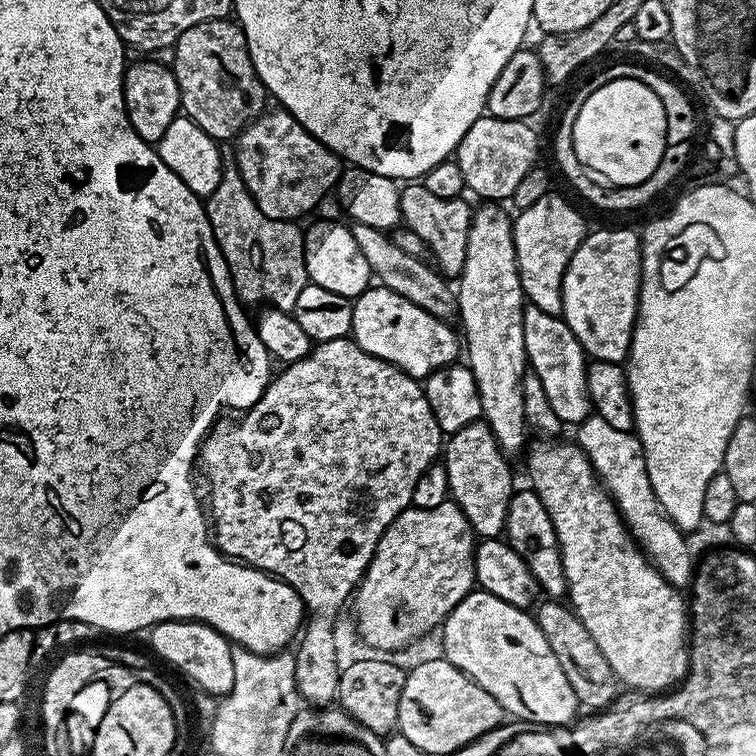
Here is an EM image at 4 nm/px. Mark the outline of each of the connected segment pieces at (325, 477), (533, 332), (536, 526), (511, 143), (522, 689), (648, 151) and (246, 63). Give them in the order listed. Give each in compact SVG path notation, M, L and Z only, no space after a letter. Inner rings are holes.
M351 338L319 341L312 352L306 354L306 358L281 367L269 379L262 398L258 398L256 405L247 409L241 416L244 417L237 424L231 424L230 421L224 420L225 418L217 419L200 444L198 468L199 471L204 471L204 476L208 479L208 492L212 495L210 528L214 533L214 543L225 556L231 556L232 559L257 568L258 571L277 580L283 580L300 595L310 619L306 624L308 640L301 639L300 649L295 649L294 652L296 690L300 693L301 701L312 706L328 706L337 699L342 671L340 652L336 649L336 636L332 633L336 615L343 610L344 603L347 600L349 603L350 597L355 593L357 584L374 558L374 550L382 534L386 534L386 526L390 526L390 522L394 522L398 514L410 507L414 486L418 486L418 478L422 478L422 474L431 464L437 463L442 452L442 433L434 418L434 410L430 410L430 402L426 402L423 383L415 376L407 376L401 368L394 367L390 362L374 358L374 354L366 354L366 350L359 348L356 341Z
M525 307L522 318L522 330L526 342L528 368L538 374L542 387L546 390L546 398L554 414L558 414L561 425L577 426L592 415L590 390L586 388L586 374L589 361L586 359L584 347L574 338L574 330L560 316L546 314L546 310Z
M531 490L513 491L510 506L506 510L506 522L503 535L510 547L520 555L522 562L530 570L536 580L539 591L548 598L560 598L567 593L568 583L562 570L562 554L558 546L558 534L554 534L554 522L550 522L550 514L546 514L546 506L542 506L542 498Z
M482 115L456 147L454 158L462 166L464 187L484 202L511 201L514 190L532 168L537 167L540 156L540 136L528 120L507 120Z
M474 590L458 606L454 606L451 614L444 619L443 659L448 660L458 670L465 672L486 694L494 694L497 702L504 707L509 717L520 722L531 722L536 726L568 726L576 716L578 703L570 682L563 673L558 659L554 656L545 634L536 624L535 615L531 611L510 606L510 602L502 602L502 598L494 598L494 594L483 590Z
M629 77L607 82L590 94L578 110L573 144L578 157L584 157L588 164L607 173L612 180L624 181L624 184L638 180L646 182L668 147L666 114L662 102L658 102L658 94L654 94L650 86Z
M226 20L200 22L184 30L173 44L175 58L170 65L178 82L180 107L183 115L191 119L217 142L235 139L244 128L259 117L267 107L267 88L254 70L249 56L244 29L239 23Z

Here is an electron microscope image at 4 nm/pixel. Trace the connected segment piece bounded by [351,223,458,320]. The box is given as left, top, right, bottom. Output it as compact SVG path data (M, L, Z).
M353 223L351 225L354 242L358 242L358 250L362 250L366 262L370 262L373 277L383 287L394 290L394 294L402 294L402 298L410 298L414 306L422 306L426 314L434 314L440 320L448 320L457 315L456 292L447 279L427 259L419 260L411 254L394 246L391 235L387 231Z

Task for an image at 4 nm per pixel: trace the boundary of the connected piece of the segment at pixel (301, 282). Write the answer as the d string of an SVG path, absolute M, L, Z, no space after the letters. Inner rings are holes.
M235 166L223 169L221 182L212 194L206 197L208 221L214 230L214 238L222 250L222 258L228 267L228 276L236 287L236 294L245 305L267 306L283 312L291 312L298 302L298 294L310 283L306 274L304 261L304 232L299 223L291 220L275 220L266 218L262 210L254 202L254 198L246 190L246 182L242 182L240 171Z

